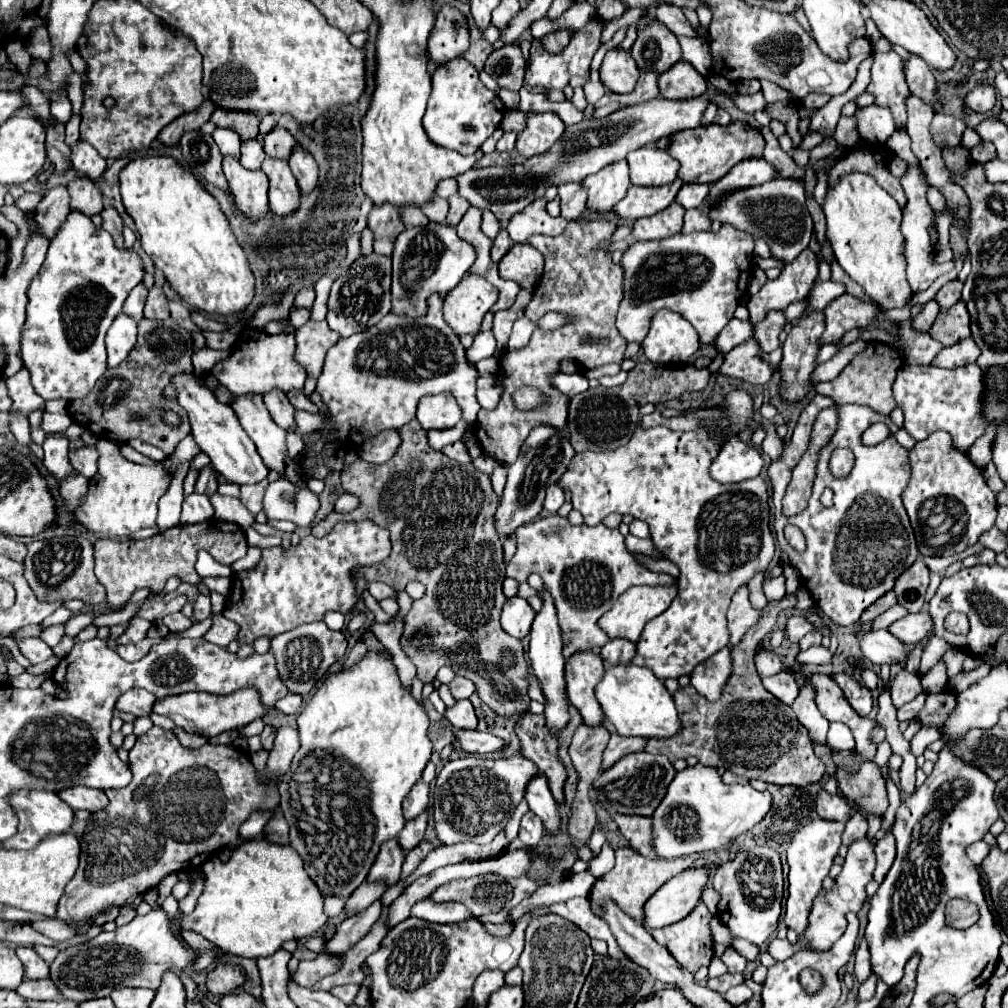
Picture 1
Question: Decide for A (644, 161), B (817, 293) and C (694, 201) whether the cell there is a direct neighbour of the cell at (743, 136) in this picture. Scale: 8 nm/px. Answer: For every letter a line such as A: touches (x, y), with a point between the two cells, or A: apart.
A: touches (674, 159)
B: apart
C: touches (698, 183)

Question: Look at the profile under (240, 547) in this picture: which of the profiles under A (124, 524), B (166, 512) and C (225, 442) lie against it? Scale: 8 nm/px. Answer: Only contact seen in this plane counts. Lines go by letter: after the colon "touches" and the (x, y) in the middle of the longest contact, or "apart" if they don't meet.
A: touches (113, 538)
B: touches (169, 527)
C: apart

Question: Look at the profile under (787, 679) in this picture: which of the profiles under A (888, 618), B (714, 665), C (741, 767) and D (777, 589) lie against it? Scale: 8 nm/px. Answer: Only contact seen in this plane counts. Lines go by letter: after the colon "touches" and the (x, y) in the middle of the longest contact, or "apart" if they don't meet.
A: apart
B: apart
C: touches (772, 694)
D: apart

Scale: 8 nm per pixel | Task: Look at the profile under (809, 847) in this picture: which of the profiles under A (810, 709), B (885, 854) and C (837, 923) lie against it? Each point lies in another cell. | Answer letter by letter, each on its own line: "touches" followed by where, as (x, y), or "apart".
A: apart
B: apart
C: touches (809, 914)

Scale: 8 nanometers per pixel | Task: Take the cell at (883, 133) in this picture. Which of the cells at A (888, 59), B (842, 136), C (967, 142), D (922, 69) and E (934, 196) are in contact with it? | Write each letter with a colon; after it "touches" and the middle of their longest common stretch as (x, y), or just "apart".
A: touches (890, 111)
B: touches (857, 126)
C: apart
D: apart
E: apart

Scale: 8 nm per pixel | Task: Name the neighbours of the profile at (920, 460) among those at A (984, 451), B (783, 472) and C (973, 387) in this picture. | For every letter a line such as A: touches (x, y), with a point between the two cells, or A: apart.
A: touches (973, 463)
B: touches (904, 506)
C: touches (950, 439)

